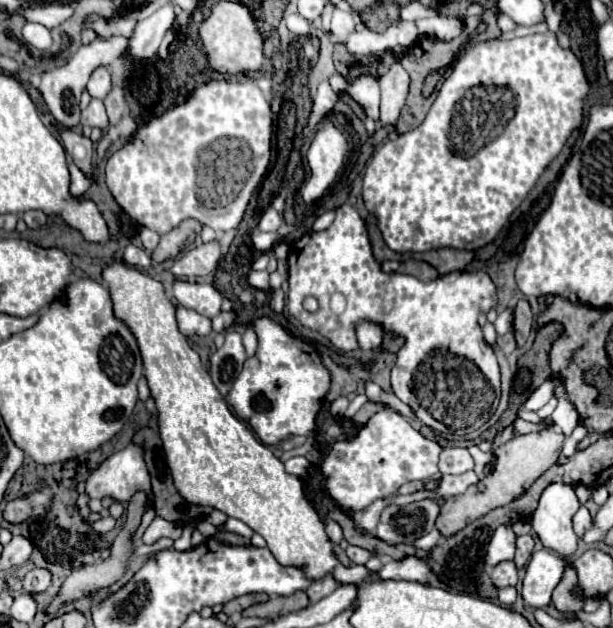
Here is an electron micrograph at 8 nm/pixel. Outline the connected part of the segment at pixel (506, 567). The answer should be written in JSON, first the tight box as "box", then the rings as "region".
{"box":[491,561,519,587],"region":[[[501,561],[493,567],[491,571],[491,581],[495,587],[509,587],[509,585],[517,585],[519,575],[517,575],[517,567],[513,561]]]}

